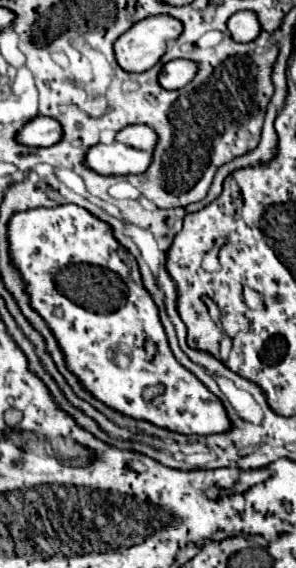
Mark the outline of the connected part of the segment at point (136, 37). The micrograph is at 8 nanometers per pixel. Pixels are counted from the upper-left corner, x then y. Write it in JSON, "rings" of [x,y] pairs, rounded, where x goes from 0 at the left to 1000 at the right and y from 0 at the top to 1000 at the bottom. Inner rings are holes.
{"rings":[[[503,28],[416,56],[389,77],[389,106],[422,127],[490,127],[557,95],[564,70],[611,60],[611,39],[571,28]]]}

